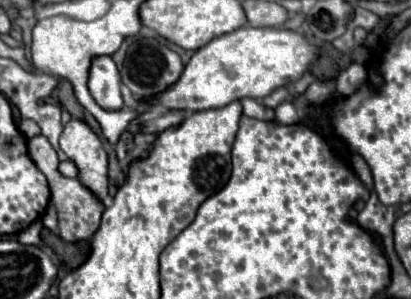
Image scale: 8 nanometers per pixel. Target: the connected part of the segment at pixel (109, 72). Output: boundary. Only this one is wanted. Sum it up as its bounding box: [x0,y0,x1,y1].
[90,56,124,110]

